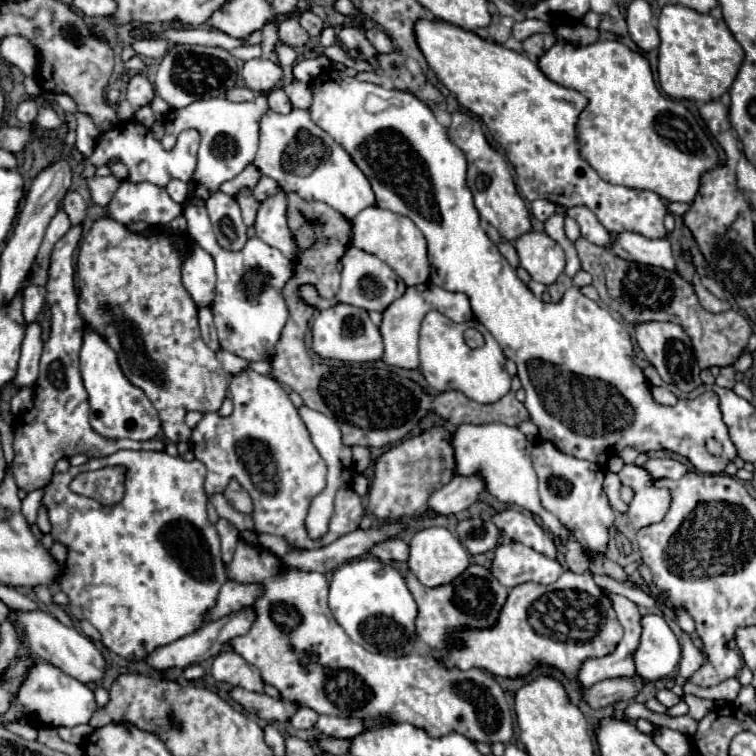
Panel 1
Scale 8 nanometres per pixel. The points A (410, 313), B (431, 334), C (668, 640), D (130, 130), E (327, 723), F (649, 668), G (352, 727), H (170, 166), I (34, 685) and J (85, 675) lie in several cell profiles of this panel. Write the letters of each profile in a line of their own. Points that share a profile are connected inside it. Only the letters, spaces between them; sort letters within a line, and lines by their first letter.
A
B
C F
D H
E G
I
J

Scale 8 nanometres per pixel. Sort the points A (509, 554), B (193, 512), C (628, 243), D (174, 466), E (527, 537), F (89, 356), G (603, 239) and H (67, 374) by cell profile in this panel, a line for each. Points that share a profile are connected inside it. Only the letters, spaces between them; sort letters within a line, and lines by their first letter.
A
B D
C
E
F
G
H

